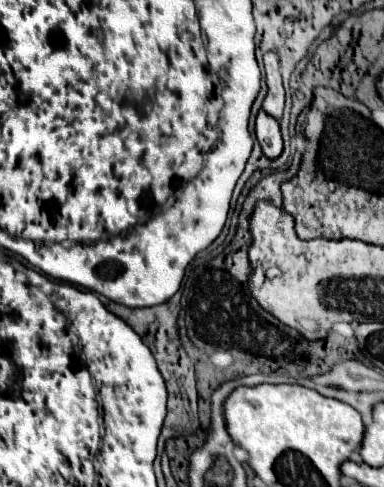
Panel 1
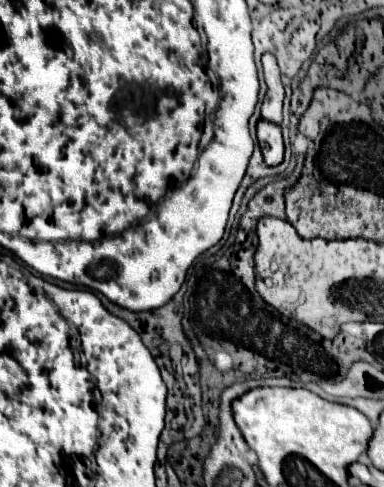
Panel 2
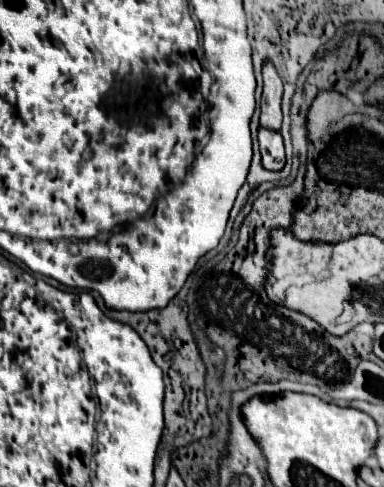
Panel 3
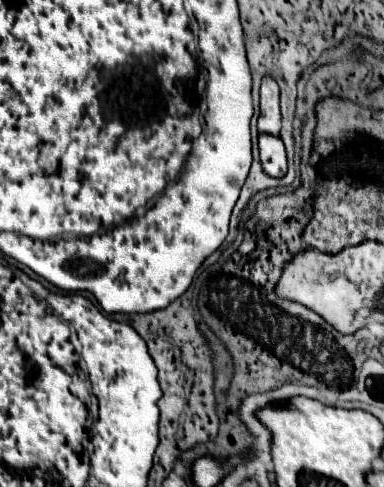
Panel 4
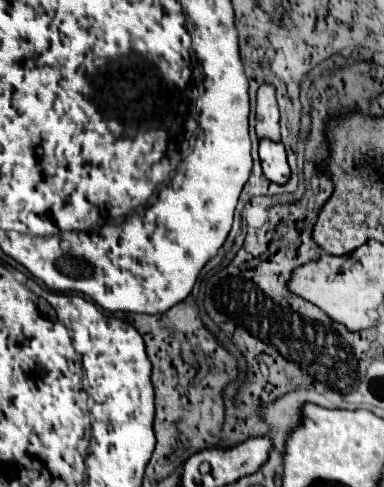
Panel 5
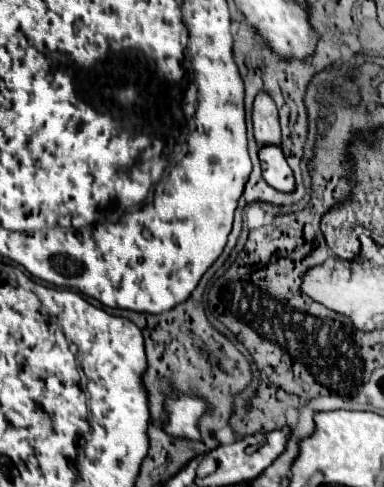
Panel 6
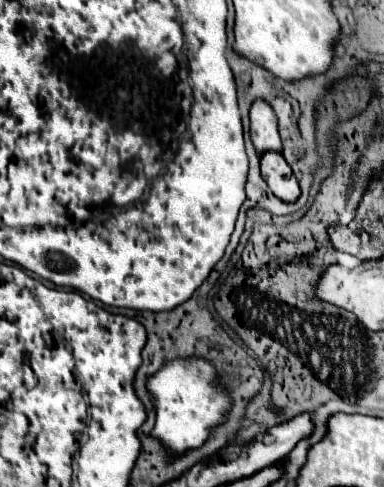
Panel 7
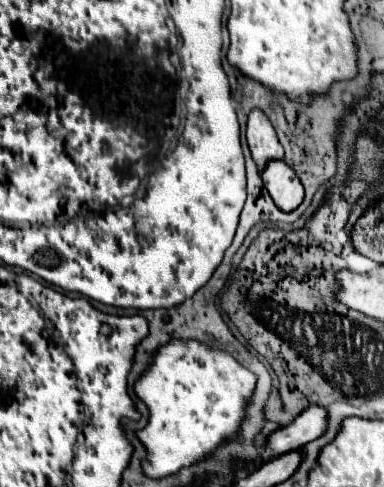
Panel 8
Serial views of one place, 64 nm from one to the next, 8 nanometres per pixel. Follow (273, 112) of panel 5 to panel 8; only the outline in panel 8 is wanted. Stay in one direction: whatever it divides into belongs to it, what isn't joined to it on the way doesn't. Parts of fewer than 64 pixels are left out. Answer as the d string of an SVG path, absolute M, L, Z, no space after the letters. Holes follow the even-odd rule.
M254 108L250 112L248 128L246 128L246 140L248 140L252 158L258 164L260 172L264 170L268 160L284 158L284 150L278 142L274 128L272 128L272 122L260 108Z

